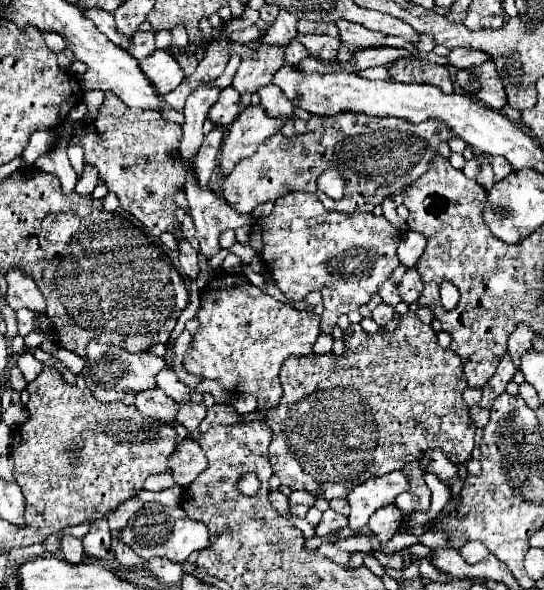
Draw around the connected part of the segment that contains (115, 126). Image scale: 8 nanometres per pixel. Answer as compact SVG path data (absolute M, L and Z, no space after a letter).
M106 93L98 119L92 121L90 129L86 129L86 133L80 135L76 141L84 147L84 161L88 165L98 167L100 179L106 181L108 189L118 195L122 209L132 213L146 227L146 231L150 235L160 237L166 231L174 231L174 227L172 227L174 211L176 211L174 195L178 193L178 189L182 189L184 177L186 177L184 161L180 157L172 159L172 155L170 155L172 149L176 149L180 145L180 137L182 137L180 125L164 121L158 111L128 109L118 97L114 97L112 93Z

